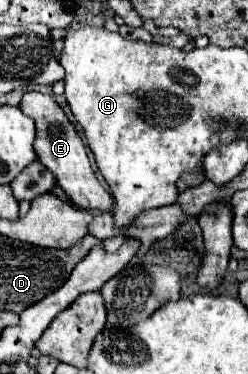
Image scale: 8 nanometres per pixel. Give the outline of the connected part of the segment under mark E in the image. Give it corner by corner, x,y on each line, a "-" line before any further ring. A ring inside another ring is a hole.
27,91
21,99
19,109
29,115
35,121
37,137
35,137
35,153
37,159
53,173
55,183
65,191
65,195
79,207
87,211
111,211
113,209
113,197
95,177
95,171
91,169
85,145
81,137
77,135
73,123
67,119
63,109
57,105
53,95
43,95
37,91

